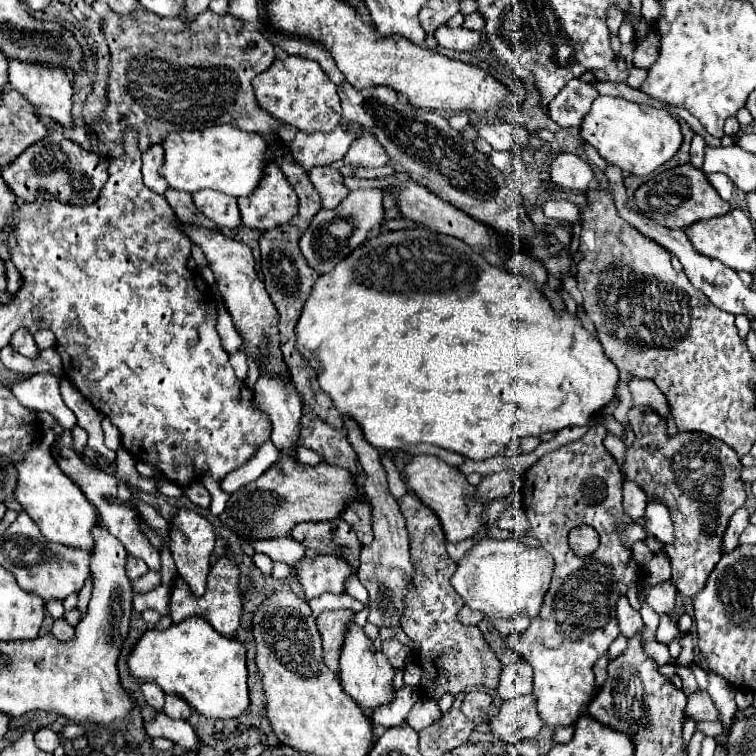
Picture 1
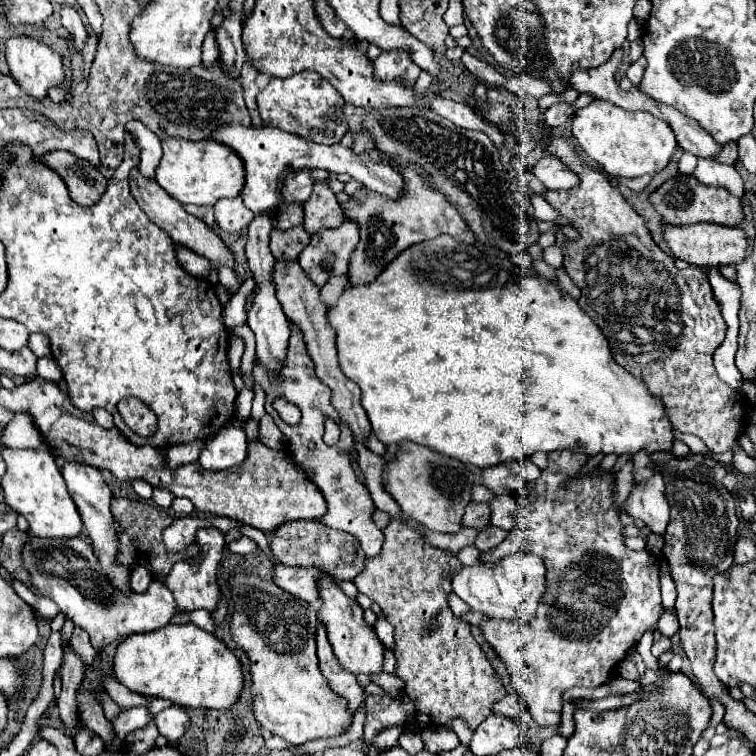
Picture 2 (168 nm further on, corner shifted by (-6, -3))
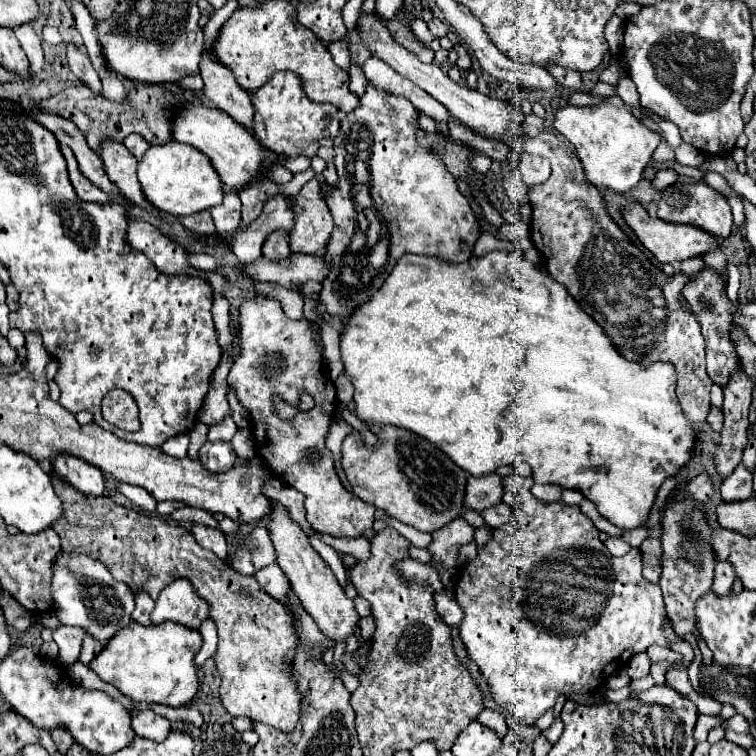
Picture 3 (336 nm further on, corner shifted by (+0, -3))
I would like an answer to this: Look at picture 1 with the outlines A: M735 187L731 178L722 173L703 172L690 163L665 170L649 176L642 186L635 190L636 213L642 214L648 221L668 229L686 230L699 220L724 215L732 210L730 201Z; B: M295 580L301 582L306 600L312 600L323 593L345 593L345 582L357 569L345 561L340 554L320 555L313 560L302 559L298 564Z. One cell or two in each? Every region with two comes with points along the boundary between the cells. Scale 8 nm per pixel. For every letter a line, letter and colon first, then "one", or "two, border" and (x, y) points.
A: two, border (706, 174), (706, 178), (712, 187), (729, 203)
B: one

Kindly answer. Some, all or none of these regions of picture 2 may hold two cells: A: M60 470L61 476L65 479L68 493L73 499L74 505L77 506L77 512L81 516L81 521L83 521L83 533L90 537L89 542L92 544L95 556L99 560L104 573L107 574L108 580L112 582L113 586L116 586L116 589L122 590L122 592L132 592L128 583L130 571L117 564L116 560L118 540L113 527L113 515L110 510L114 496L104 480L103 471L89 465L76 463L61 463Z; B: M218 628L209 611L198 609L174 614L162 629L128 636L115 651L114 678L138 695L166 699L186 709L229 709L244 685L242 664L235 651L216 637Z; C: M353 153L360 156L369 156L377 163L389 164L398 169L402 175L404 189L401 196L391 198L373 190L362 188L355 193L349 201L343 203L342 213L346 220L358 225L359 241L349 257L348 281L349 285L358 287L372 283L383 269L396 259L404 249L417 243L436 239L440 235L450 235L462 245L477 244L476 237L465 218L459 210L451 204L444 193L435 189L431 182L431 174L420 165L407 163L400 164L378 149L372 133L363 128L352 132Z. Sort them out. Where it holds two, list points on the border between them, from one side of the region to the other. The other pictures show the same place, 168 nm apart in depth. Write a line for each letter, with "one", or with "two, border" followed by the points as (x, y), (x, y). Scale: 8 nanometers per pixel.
A: one
B: two, border (170, 623), (192, 621), (206, 632), (215, 635)
C: one

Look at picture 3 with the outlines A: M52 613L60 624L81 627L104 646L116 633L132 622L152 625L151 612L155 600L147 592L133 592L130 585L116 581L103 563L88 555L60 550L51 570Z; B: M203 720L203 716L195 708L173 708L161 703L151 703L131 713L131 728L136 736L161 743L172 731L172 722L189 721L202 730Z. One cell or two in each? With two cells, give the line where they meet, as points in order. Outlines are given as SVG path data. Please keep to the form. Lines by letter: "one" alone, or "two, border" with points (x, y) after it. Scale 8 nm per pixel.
A: two, border (135, 592), (135, 604), (131, 615), (134, 621)
B: two, border (145, 706), (158, 714), (171, 722)

